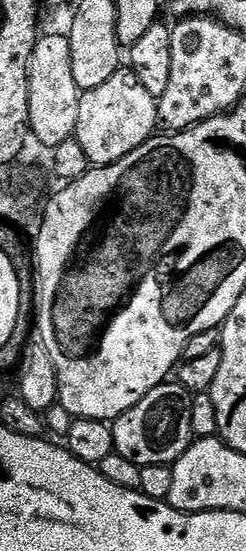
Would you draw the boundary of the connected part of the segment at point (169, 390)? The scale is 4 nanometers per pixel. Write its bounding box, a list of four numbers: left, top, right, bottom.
[111,380,193,466]

